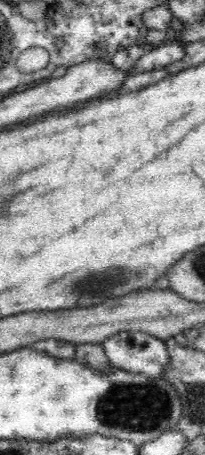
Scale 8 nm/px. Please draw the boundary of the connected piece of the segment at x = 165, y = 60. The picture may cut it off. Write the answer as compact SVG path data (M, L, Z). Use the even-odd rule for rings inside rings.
M174 39L170 43L162 43L157 45L149 53L144 53L134 63L130 64L130 73L143 73L145 71L153 71L168 66L183 59L185 46L181 46L178 39Z

